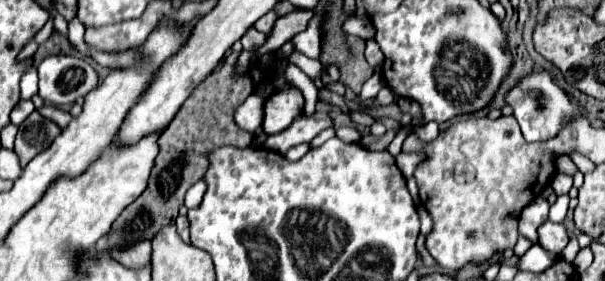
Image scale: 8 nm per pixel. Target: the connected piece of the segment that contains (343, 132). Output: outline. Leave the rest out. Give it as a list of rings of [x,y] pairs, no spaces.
[[[343,126],[335,130],[336,136],[345,143],[358,143],[361,133],[353,126]]]

